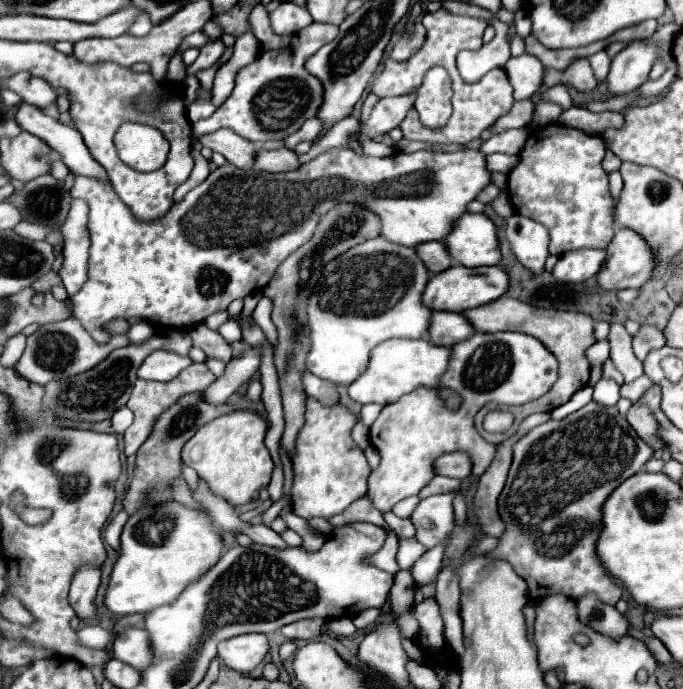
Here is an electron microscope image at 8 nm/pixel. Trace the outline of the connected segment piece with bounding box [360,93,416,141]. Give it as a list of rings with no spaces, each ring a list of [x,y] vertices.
[[[416,93],[406,95],[406,97],[386,97],[380,99],[374,109],[370,119],[362,125],[362,141],[374,139],[376,135],[384,135],[388,131],[392,131],[394,127],[400,125],[400,121],[404,119],[404,115],[408,113],[408,107],[414,105]]]

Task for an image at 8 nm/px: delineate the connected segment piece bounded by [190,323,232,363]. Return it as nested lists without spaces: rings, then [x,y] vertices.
[[[200,323],[194,329],[190,329],[190,337],[194,345],[200,347],[208,357],[216,357],[226,363],[232,359],[232,345],[228,345],[216,331],[208,329],[206,325]]]

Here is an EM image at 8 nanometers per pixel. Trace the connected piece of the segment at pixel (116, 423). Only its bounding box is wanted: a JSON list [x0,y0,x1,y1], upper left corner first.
[112,407,132,433]

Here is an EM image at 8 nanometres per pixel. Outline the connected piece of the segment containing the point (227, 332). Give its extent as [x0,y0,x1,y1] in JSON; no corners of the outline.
[218,321,240,343]

